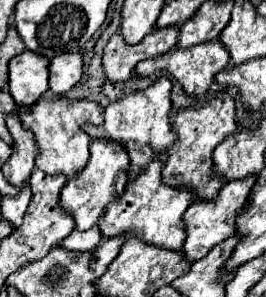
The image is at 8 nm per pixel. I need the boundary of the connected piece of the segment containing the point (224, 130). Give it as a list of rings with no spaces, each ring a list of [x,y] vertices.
[[[221,89],[215,97],[211,97],[201,107],[179,109],[173,117],[173,131],[177,139],[173,141],[171,149],[165,153],[165,167],[163,167],[163,181],[167,185],[193,185],[193,191],[199,199],[213,199],[219,189],[223,187],[223,179],[213,171],[213,149],[233,131],[237,131],[235,123],[235,99],[231,93]]]

